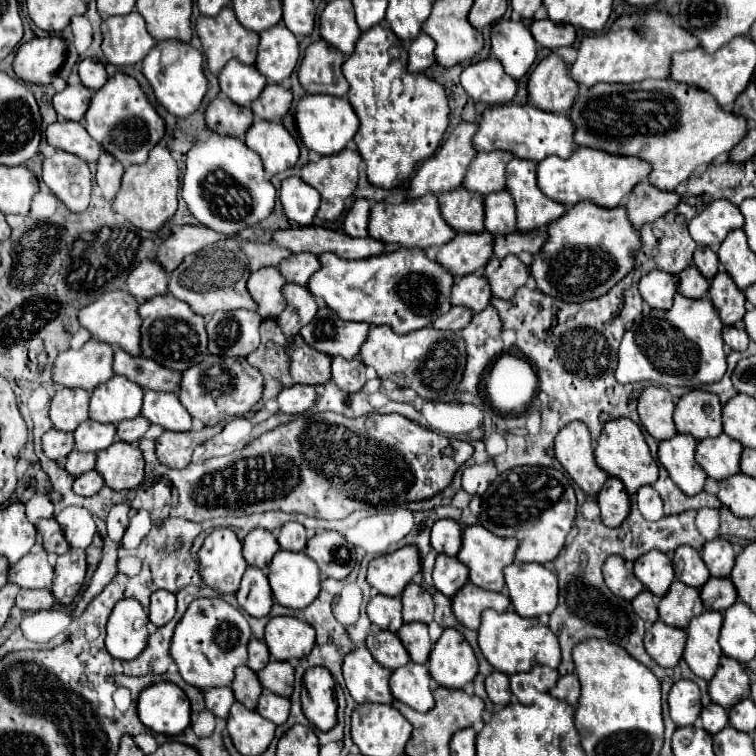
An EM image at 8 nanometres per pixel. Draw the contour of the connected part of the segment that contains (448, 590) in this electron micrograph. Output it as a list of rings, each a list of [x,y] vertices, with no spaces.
[[[437,555],[437,563],[433,569],[433,585],[445,597],[453,597],[469,579],[469,569],[457,559],[449,555]]]

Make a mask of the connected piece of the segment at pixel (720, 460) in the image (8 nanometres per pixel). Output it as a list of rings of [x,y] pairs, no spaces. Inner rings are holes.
[[[721,433],[721,437],[699,441],[695,459],[711,479],[723,481],[741,471],[739,469],[741,451],[743,451],[741,443]]]

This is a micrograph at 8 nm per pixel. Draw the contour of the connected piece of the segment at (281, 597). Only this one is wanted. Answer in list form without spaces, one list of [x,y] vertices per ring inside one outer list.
[[[281,549],[269,565],[269,585],[277,603],[289,609],[305,609],[321,591],[321,573],[307,553]]]

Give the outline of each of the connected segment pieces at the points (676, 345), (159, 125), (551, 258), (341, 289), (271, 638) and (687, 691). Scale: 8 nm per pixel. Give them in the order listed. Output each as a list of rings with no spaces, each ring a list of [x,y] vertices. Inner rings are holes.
[[[677,293],[671,309],[653,309],[627,329],[619,347],[615,377],[619,383],[653,381],[657,385],[681,385],[689,389],[715,383],[727,369],[721,329],[723,323],[717,309],[707,297],[689,299]]]
[[[115,73],[99,91],[95,91],[85,115],[85,129],[109,155],[117,157],[117,161],[123,165],[133,165],[147,161],[149,151],[165,135],[165,121],[149,103],[135,77]]]
[[[581,201],[547,225],[547,241],[533,259],[531,275],[541,293],[567,303],[583,303],[605,295],[633,269],[639,245],[639,235],[629,225],[623,207],[597,209],[589,201]]]
[[[397,249],[387,255],[367,259],[339,259],[333,253],[319,255],[321,267],[311,275],[307,289],[339,315],[343,321],[363,321],[369,325],[389,325],[395,333],[411,333],[429,327],[439,315],[451,309],[449,293],[453,277],[429,261],[421,249]]]
[[[273,617],[265,627],[265,641],[273,659],[301,659],[315,647],[315,629],[297,617]]]
[[[681,679],[673,683],[669,693],[669,713],[677,727],[693,725],[701,713],[701,693],[693,681]]]

